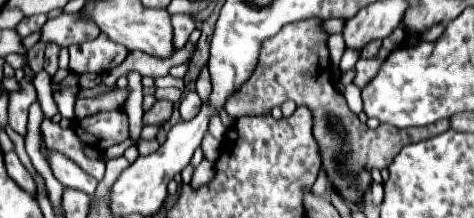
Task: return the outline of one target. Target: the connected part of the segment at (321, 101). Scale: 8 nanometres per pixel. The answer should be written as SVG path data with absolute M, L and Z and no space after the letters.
M318 18L284 26L280 34L264 42L256 74L252 74L244 90L240 90L240 94L236 94L232 102L228 102L226 112L232 122L236 122L240 116L266 116L272 112L272 108L280 106L286 100L294 100L298 106L308 106L314 114L314 138L316 142L320 142L322 166L328 174L330 184L344 196L344 200L356 200L368 192L372 182L372 168L388 168L388 164L406 144L434 138L436 134L448 130L448 120L408 130L400 130L388 124L380 124L376 130L370 130L358 120L356 114L350 112L344 96L340 96L334 88L326 40L328 36L320 30Z

